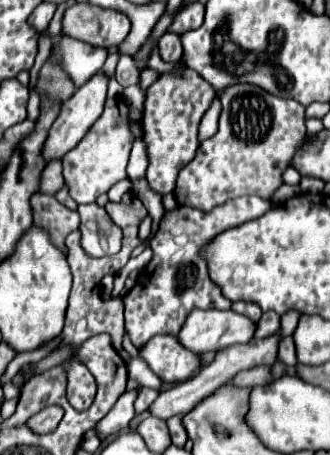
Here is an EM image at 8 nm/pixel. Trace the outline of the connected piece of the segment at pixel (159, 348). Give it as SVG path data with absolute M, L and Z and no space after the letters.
M154 336L140 348L140 358L162 382L188 380L200 364L198 354L184 350L176 336Z

